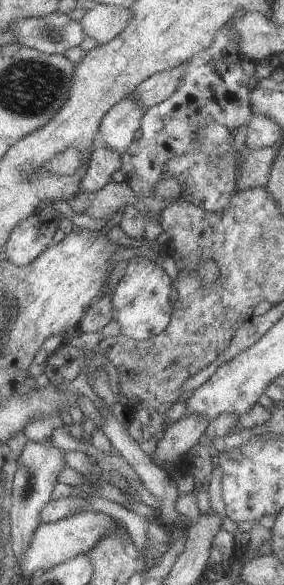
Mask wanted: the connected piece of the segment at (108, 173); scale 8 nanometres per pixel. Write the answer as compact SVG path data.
M97 145L89 158L86 174L82 178L82 190L94 192L105 187L116 170L121 170L122 154L117 150Z

